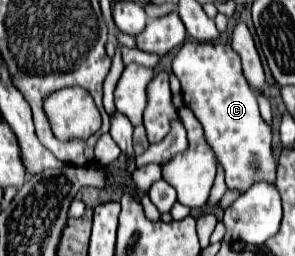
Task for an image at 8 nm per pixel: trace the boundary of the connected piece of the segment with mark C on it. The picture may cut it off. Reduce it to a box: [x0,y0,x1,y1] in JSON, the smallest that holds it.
[173,41,277,191]

